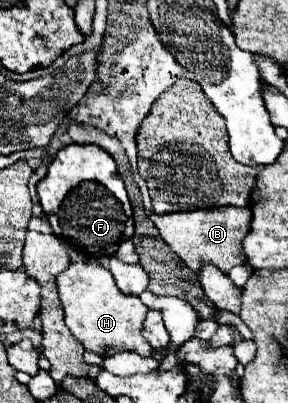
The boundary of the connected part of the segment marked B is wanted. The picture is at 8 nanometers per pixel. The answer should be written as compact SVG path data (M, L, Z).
M218 207L218 209L198 209L198 211L178 211L156 215L150 213L152 223L160 231L162 241L194 271L198 273L202 265L214 265L222 273L228 273L236 265L244 265L246 257L242 251L242 239L246 237L252 221L250 207Z

